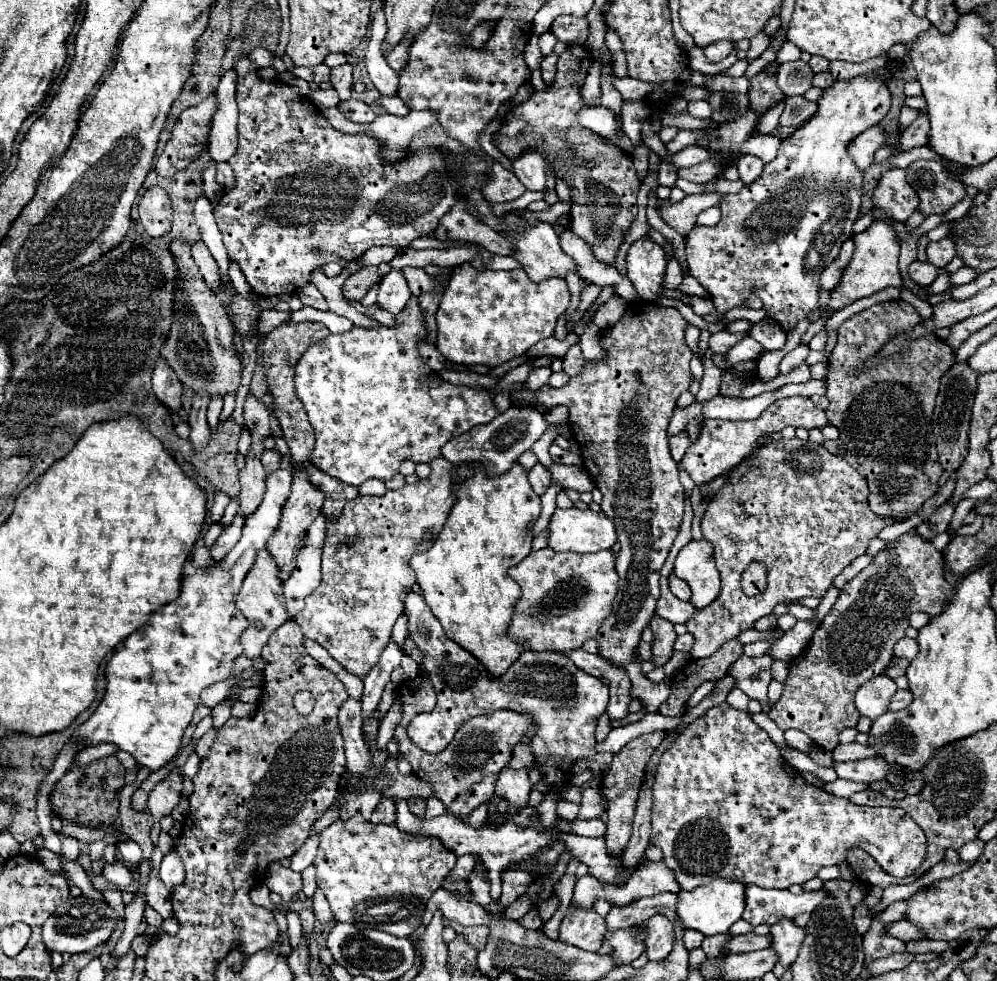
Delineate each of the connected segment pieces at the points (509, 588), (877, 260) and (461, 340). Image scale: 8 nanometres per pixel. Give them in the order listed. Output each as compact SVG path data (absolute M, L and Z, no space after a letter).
M519 462L497 478L489 478L485 466L471 464L475 474L461 484L453 484L457 504L441 534L427 552L415 554L409 566L417 574L425 604L441 622L447 638L471 652L485 666L489 678L499 678L529 650L525 642L515 642L507 636L513 606L521 598L521 588L507 576L507 570L531 552L533 526L541 514L541 500L531 490L527 472Z
M887 220L881 222L873 222L869 226L869 230L855 234L853 236L855 242L855 252L853 252L853 260L847 264L847 268L843 270L841 282L837 284L837 288L831 292L831 302L827 306L823 306L821 302L805 316L809 322L817 322L817 320L829 320L837 310L853 304L855 300L861 300L865 296L871 296L883 288L895 286L901 289L901 299L911 304L917 312L919 312L923 320L932 316L933 309L929 302L917 298L904 285L901 276L899 276L899 268L897 268L897 260L899 260L899 242L895 240L895 230L891 228L891 224Z
M469 262L455 266L449 286L435 314L437 348L457 364L499 366L509 362L543 338L553 336L557 316L567 310L571 292L565 280L529 282L525 270L477 272Z

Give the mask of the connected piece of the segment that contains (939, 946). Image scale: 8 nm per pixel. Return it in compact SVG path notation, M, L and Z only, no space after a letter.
M930 939L919 940L919 941L909 941L906 942L907 951L911 954L926 954L926 953L936 953L938 955L942 954L948 946L946 941L935 941Z

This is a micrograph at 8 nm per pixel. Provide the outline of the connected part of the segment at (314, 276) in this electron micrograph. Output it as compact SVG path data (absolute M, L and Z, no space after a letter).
M359 259L348 263L348 271L342 275L342 279L329 279L325 276L323 268L317 268L311 274L311 282L318 288L327 301L329 310L340 316L348 318L356 326L364 328L376 328L380 326L379 322L359 313L348 303L348 300L342 294L342 285L345 280L353 273L362 268Z

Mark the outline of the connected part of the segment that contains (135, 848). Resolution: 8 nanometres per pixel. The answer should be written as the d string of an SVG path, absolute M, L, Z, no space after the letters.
M123 840L117 844L117 850L123 854L123 858L129 862L129 864L137 864L141 860L141 848L137 842L133 840Z

